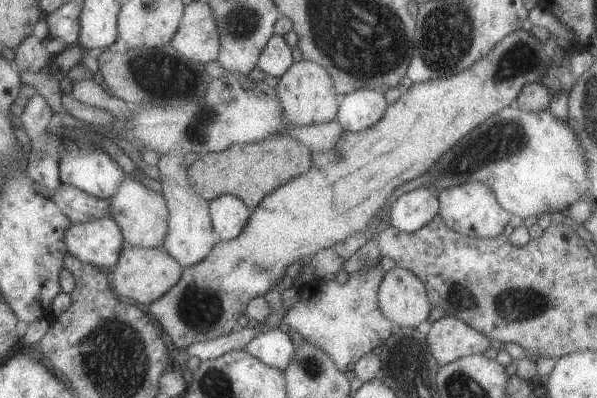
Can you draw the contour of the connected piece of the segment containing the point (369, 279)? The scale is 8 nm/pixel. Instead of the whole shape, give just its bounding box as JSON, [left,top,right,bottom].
[282,263,397,372]

